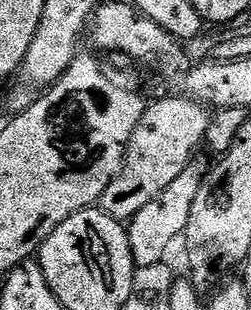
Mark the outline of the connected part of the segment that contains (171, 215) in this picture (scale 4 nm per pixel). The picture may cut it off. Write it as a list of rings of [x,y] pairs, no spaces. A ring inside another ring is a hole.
[[[193,159],[182,170],[180,176],[162,191],[158,199],[145,205],[141,212],[134,215],[128,222],[128,235],[130,237],[130,249],[134,255],[135,264],[138,268],[145,265],[153,265],[164,260],[163,256],[172,245],[182,236],[189,221],[190,210],[193,200],[197,197],[203,178],[209,169],[208,164]]]

